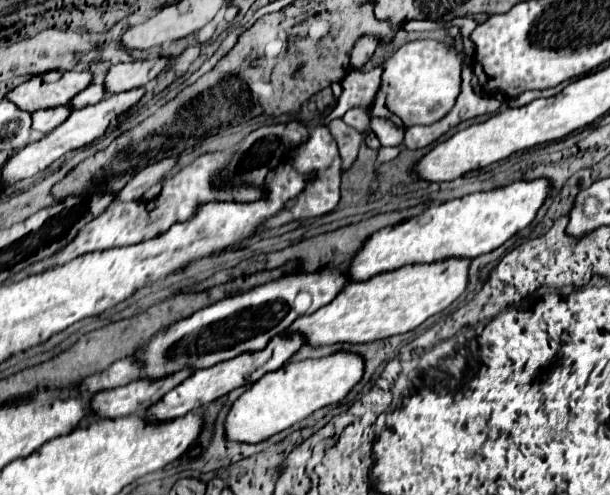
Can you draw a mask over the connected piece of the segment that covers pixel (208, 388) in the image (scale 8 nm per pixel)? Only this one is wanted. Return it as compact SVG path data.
M281 332L275 338L271 338L269 344L263 350L245 352L245 354L239 354L239 356L227 360L227 362L219 362L219 364L215 364L211 368L201 368L191 378L187 378L185 382L181 382L177 388L173 388L171 392L167 392L163 396L163 400L159 400L157 404L153 404L147 410L147 418L161 422L161 420L171 420L171 418L185 416L187 412L197 410L197 408L201 408L201 406L205 406L205 404L209 404L209 402L213 402L213 400L229 394L231 390L235 390L235 388L239 388L243 384L253 384L263 374L281 368L301 346L303 346L303 336L287 336L285 332Z

